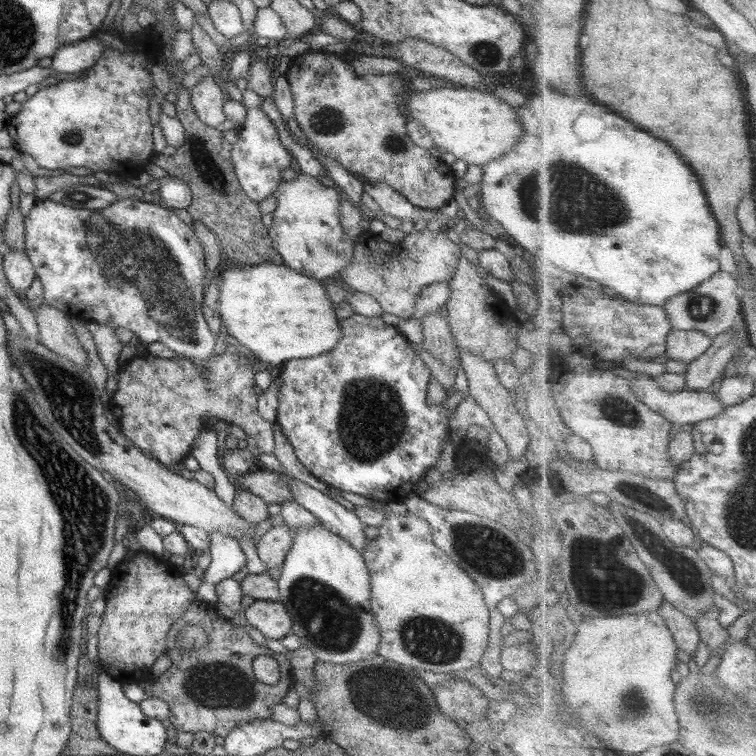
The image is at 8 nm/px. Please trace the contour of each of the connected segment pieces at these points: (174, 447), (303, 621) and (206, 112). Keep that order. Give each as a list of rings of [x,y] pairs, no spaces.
[[[226,351],[223,354],[214,354],[210,359],[204,361],[204,371],[192,360],[186,357],[176,359],[163,359],[152,354],[130,355],[123,360],[119,372],[116,374],[117,389],[110,396],[108,409],[118,420],[119,428],[142,452],[149,457],[160,461],[160,464],[170,466],[183,462],[192,450],[192,444],[196,442],[198,434],[202,430],[208,430],[205,420],[208,416],[214,416],[226,422],[240,426],[244,432],[254,438],[258,450],[266,454],[274,453],[273,423],[260,417],[257,409],[258,394],[256,394],[256,383],[254,366],[250,358],[243,356],[237,351]]]
[[[321,524],[312,526],[312,528],[296,528],[293,530],[293,548],[288,550],[285,562],[280,567],[281,576],[278,578],[278,591],[280,591],[279,602],[288,610],[288,615],[292,618],[293,627],[291,634],[300,636],[302,647],[310,648],[312,654],[317,660],[330,662],[332,664],[347,665],[350,662],[360,662],[360,660],[369,660],[378,656],[378,646],[380,646],[380,629],[377,627],[377,621],[374,620],[373,612],[370,609],[370,572],[366,567],[363,554],[355,550],[346,540],[340,539]]]
[[[212,75],[203,78],[191,91],[191,104],[198,119],[211,128],[218,129],[227,120],[223,110],[226,99],[226,94],[214,82]]]

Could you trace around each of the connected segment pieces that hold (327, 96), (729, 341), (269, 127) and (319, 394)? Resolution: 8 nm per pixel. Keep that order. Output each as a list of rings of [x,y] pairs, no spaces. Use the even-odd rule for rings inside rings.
[[[315,50],[314,52],[309,51],[304,54],[300,54],[291,58],[290,66],[288,71],[285,73],[286,80],[290,83],[292,97],[294,99],[294,115],[296,122],[300,125],[304,135],[313,144],[312,150],[315,152],[322,151],[325,156],[328,156],[341,164],[346,170],[350,171],[354,176],[360,177],[362,184],[364,183],[386,183],[386,185],[399,192],[401,196],[404,196],[411,204],[418,206],[420,209],[429,209],[434,211],[436,209],[442,209],[443,207],[449,207],[455,198],[456,190],[456,177],[454,177],[454,171],[452,167],[438,157],[432,156],[429,149],[417,146],[412,141],[412,138],[406,131],[406,124],[410,120],[407,113],[404,113],[405,108],[400,108],[404,104],[404,96],[409,88],[407,80],[402,75],[391,75],[391,74],[370,74],[366,76],[358,76],[353,66],[349,64],[349,60],[346,56],[335,55],[333,53],[325,52],[324,50]]]
[[[745,325],[716,337],[712,348],[704,354],[704,357],[688,364],[686,375],[689,389],[691,391],[712,390],[712,384],[716,384],[716,380],[720,380],[726,374],[726,368],[728,368],[728,364],[732,362],[732,359],[737,358],[739,355],[743,356],[742,350],[752,344],[750,332]]]
[[[248,88],[242,91],[242,95],[241,104],[246,109],[246,117],[243,126],[239,129],[238,140],[232,144],[232,162],[244,193],[253,202],[260,203],[276,192],[283,180],[282,170],[295,167],[295,158],[282,145],[275,125],[260,109],[264,99]]]
[[[354,313],[340,322],[340,332],[340,340],[338,340],[337,346],[331,352],[323,353],[321,356],[316,357],[286,360],[284,364],[280,365],[282,372],[280,372],[280,388],[278,388],[279,400],[276,423],[280,425],[282,432],[292,445],[296,458],[318,480],[322,480],[328,486],[334,486],[338,490],[359,494],[364,496],[364,498],[373,499],[383,504],[403,502],[412,492],[420,490],[421,482],[426,472],[440,460],[444,444],[451,442],[448,418],[450,418],[450,414],[454,412],[454,409],[446,407],[445,410],[440,410],[428,405],[426,390],[429,380],[432,378],[430,370],[424,361],[419,358],[417,352],[410,348],[411,342],[394,325],[387,324],[382,317],[368,318]]]

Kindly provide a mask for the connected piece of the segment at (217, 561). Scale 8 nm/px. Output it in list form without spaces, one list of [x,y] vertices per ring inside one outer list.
[[[220,532],[209,533],[211,546],[209,554],[212,563],[205,571],[205,578],[196,592],[196,599],[219,607],[216,596],[216,584],[226,578],[233,578],[246,566],[246,556],[239,542],[233,537],[228,537]]]

